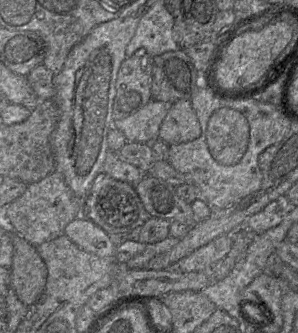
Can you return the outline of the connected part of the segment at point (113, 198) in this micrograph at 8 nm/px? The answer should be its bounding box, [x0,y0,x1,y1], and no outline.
[81,172,151,234]

